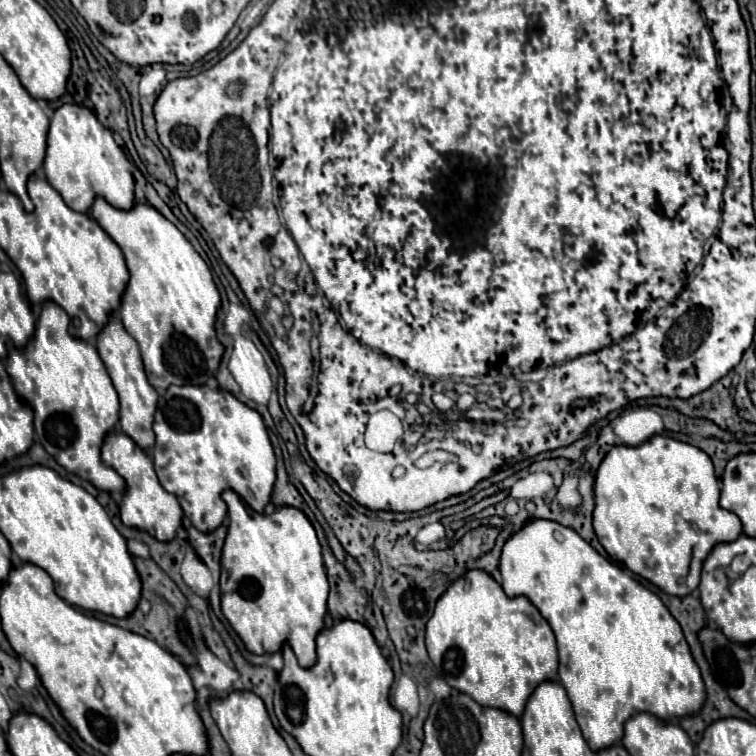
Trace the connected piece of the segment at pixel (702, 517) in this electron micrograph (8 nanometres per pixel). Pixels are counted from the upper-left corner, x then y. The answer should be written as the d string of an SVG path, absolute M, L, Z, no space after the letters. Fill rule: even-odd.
M656 435L636 447L614 445L602 459L594 479L594 503L596 503L594 531L598 535L598 541L612 559L624 563L632 573L652 581L662 591L684 597L698 585L700 579L698 565L692 569L688 563L690 577L686 577L688 571L682 569L686 565L680 563L680 553L682 559L688 559L686 555L690 555L692 561L692 545L694 545L692 539L698 537L700 533L706 533L706 537L710 537L712 543L720 543L720 541L734 541L742 533L742 523L738 515L734 515L728 509L722 509L718 497L720 497L720 487L714 473L714 465L712 459L702 449L664 435ZM672 541L678 541L682 551L678 551L674 545L674 555L672 555Z

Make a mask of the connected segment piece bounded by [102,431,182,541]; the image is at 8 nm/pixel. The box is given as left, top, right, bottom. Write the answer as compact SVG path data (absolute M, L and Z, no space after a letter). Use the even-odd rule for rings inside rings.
M110 431L102 443L102 461L114 471L118 471L120 477L124 477L126 481L126 487L120 499L122 523L128 527L144 529L160 541L170 541L176 535L178 525L182 523L182 507L178 505L178 499L160 485L152 459L126 433Z

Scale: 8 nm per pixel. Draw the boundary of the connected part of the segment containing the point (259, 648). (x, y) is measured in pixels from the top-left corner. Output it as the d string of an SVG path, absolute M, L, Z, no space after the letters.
M226 489L222 499L228 505L228 535L222 549L222 611L236 633L242 637L246 647L252 653L274 653L280 651L282 643L288 639L292 651L298 657L302 667L310 667L316 661L316 633L324 627L326 615L326 599L328 599L328 581L326 569L322 561L322 547L318 543L316 531L308 517L298 509L282 509L282 519L266 519L256 521L246 503L238 493Z

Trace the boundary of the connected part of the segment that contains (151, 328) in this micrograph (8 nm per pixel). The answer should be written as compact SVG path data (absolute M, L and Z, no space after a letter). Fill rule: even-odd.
M96 197L90 213L124 251L130 279L122 293L118 315L140 347L150 385L160 393L168 385L216 387L214 373L220 365L222 345L216 339L214 321L220 293L204 259L178 227L148 201L136 199L126 211Z

